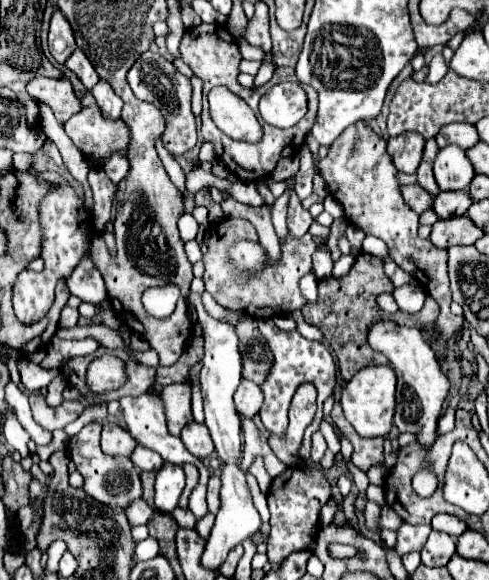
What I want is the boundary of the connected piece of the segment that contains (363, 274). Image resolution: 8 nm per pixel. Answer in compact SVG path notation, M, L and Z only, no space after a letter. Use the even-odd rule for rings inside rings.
M360 252L348 276L342 276L342 278L330 276L330 278L318 282L318 294L320 294L318 302L302 308L304 320L308 324L314 324L316 328L320 328L324 332L326 340L334 346L334 352L338 358L338 368L346 382L364 366L388 364L388 360L382 354L370 350L368 340L366 340L370 322L380 320L380 318L390 318L390 314L386 314L376 302L378 294L382 294L382 292L392 292L392 282L384 274L382 258ZM326 324L330 324L330 328Z

